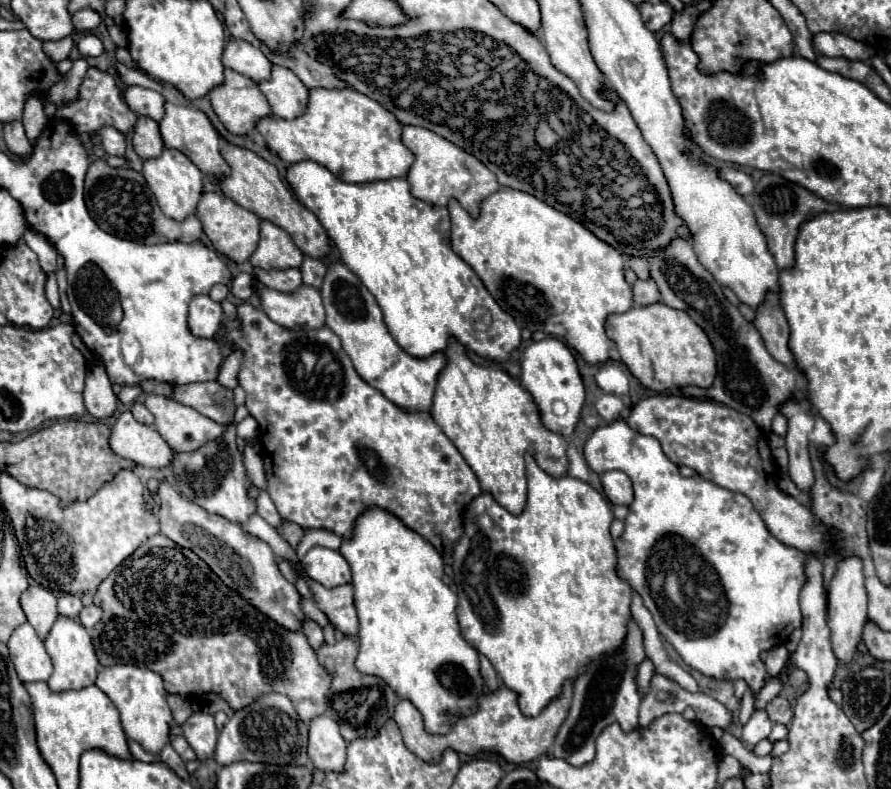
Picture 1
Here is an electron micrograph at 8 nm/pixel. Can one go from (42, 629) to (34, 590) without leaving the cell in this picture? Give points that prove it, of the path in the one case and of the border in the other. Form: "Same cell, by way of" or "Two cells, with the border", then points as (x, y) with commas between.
Same cell, by way of (42, 610)

